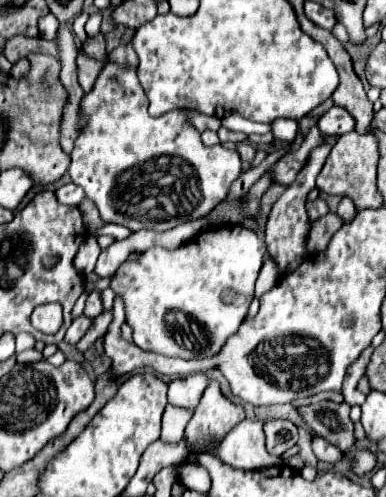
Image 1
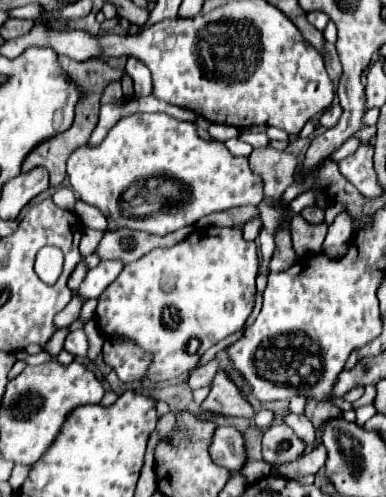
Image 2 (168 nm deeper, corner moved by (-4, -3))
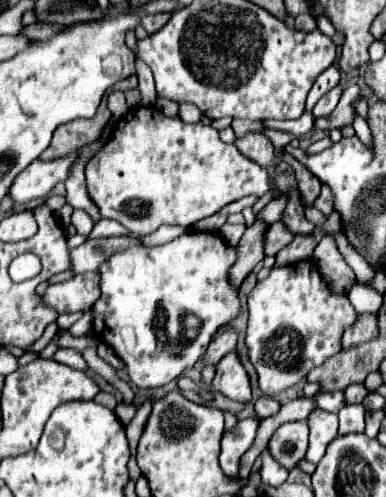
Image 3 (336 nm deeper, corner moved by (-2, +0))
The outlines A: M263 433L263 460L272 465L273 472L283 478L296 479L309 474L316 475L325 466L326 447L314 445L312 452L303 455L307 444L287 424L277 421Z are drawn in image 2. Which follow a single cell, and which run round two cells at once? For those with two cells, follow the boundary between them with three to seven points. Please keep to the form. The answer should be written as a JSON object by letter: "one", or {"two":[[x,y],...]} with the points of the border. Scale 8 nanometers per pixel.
{"A":{"two":[[302,455],[292,461],[272,465]]}}

